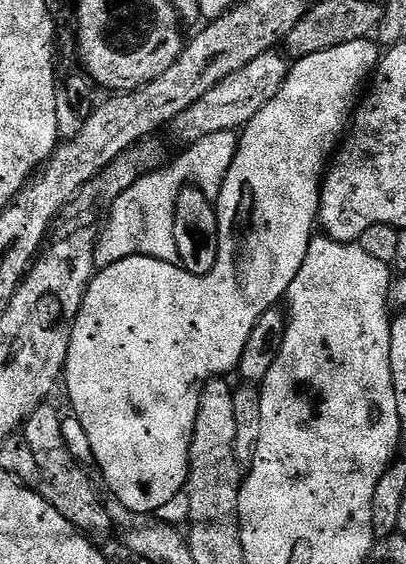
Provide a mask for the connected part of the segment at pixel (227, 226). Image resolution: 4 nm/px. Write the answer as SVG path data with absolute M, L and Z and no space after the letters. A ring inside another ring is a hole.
M356 39L356 43L344 43L344 47L332 47L332 51L320 51L316 55L297 58L290 66L290 74L282 84L282 90L252 119L238 138L238 150L232 159L232 167L228 171L228 179L224 179L224 187L216 199L218 211L218 238L220 239L220 255L216 259L216 267L208 271L208 275L192 275L177 263L164 263L151 257L125 257L120 263L99 268L91 278L83 295L83 303L71 327L71 345L68 347L64 385L70 396L72 416L80 421L85 434L92 445L92 455L96 469L102 472L106 480L108 493L114 496L130 511L157 514L164 503L176 499L185 490L188 471L190 470L190 448L192 447L192 431L196 427L196 411L200 411L200 395L202 387L215 379L225 378L226 373L233 374L237 370L240 359L244 355L244 343L248 343L248 335L252 335L252 327L271 307L277 306L290 291L290 285L296 279L300 267L304 263L304 255L308 255L308 247L316 236L318 220L318 204L322 198L322 182L324 170L333 158L348 126L359 100L358 88L371 80L378 67L380 49L373 40Z

